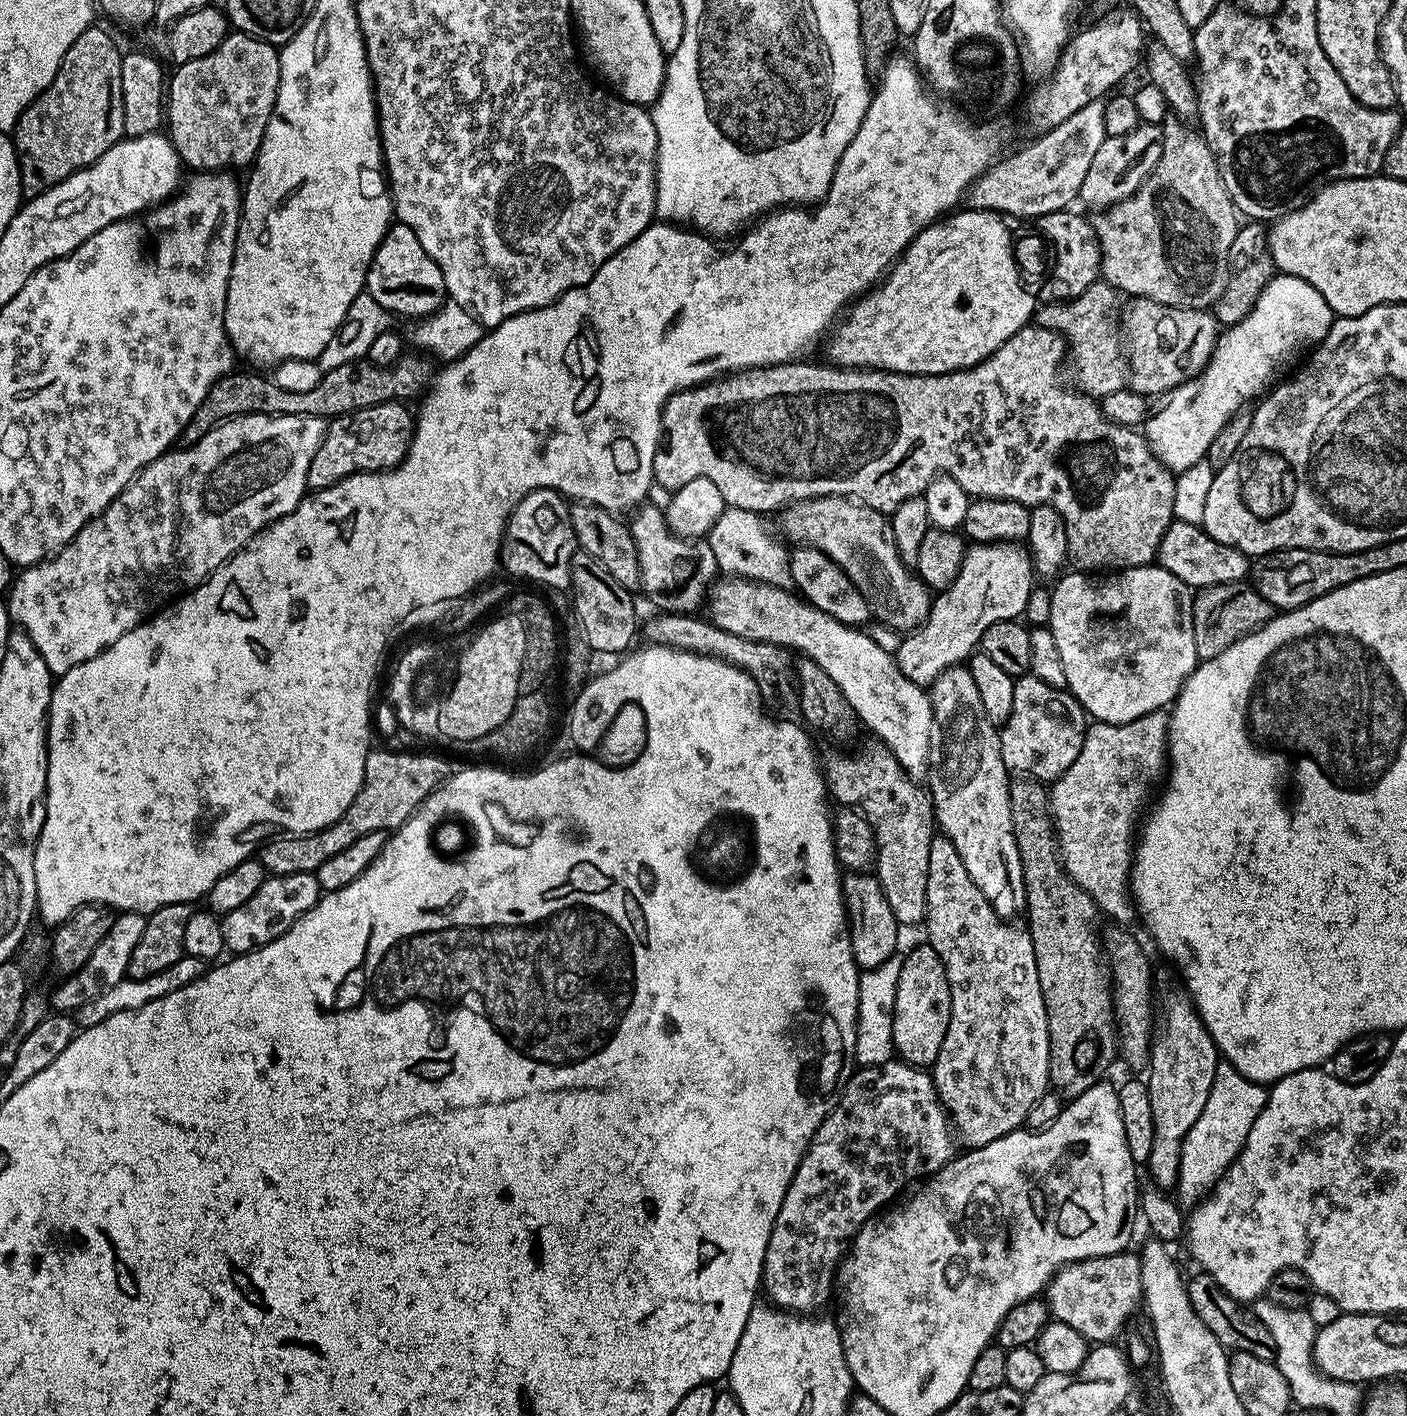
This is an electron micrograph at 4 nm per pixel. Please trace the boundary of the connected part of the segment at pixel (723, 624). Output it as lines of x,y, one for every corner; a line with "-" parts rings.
724,578
711,589
706,601
707,615
712,623
730,634
738,634
742,638
761,640
767,644
778,644
793,653
801,654
809,660
818,662
830,678
846,694
846,702
850,702
856,711
856,718
865,729
873,732
875,739
883,744
898,758
898,762
908,771
913,780
920,782
929,775
928,759
932,756
932,728
937,727
936,716
932,713
932,698
925,689
919,688
896,665
893,653
882,650
874,638
859,627
838,622
830,614
818,610
808,603
803,596
788,588
775,588
757,580
743,578

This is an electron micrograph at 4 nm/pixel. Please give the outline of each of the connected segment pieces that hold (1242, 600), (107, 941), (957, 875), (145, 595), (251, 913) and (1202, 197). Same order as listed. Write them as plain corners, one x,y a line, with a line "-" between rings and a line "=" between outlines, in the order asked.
1251,583
1215,584
1195,593
1192,602
1192,617
1194,618
1194,646
1197,661
1218,658
1222,650
1226,650
1243,636
1248,636
1261,624
1267,624
1274,615
1270,602
1266,602
=
120,912
116,917
114,926
102,942
98,942
98,950
90,954
90,962
82,966
74,975
67,977
56,988
56,993
51,993
50,1004
57,1013
72,1014
76,1009
85,1006
99,995
118,986
118,982
126,979
130,966
130,954
134,954
134,946
138,946
138,938
142,938
142,930
146,930
146,916
143,912
=
943,834
933,835
930,842
930,870
926,878
926,929
928,928
927,943
942,958
942,966
946,970
946,978
950,982
950,1026
946,1026
946,1038
942,1038
942,1050
938,1050
938,1058
932,1063
930,1075
938,1098
944,1104
944,1110
950,1117
950,1123
955,1135
960,1136
968,1143
969,1149
981,1148
1006,1134
1017,1131
1027,1121
1030,1114
1030,1106
1038,1102
1045,1092
1049,1091
1048,1059
1050,1058
1050,1038
1048,1037
1048,1019
1046,1018
1046,1006
1042,998
1042,986
1038,982
1038,966
1034,962
1034,946
1030,934
1023,928
1011,928
1011,923
1005,922
997,912
992,909
990,902
974,886
974,878
966,874
966,866
954,850
954,842
=
235,416
233,420
219,424
214,430
207,432
198,442
165,452
163,456
140,469
138,475
122,490
122,494
118,494
118,498
114,498
114,502
110,502
110,506
106,506
106,510
102,510
98,518
82,526
76,537
55,556
43,560
41,564
33,564
31,568
23,569
15,577
6,596
11,623
19,631
26,633
30,642
34,642
34,646
38,646
38,654
42,654
42,662
46,662
53,677
64,676
70,670
74,670
74,666
90,662
90,658
102,654
114,642
118,642
122,634
126,634
131,628
137,628
153,614
159,613
165,606
173,603
181,594
193,592
198,585
217,572
234,553
247,548
268,525
293,512
306,495
310,462
318,450
325,427
326,420
323,416
=
315,872
286,874
285,876
269,875
258,889
242,906
230,910
230,914
220,917
224,947
229,953
239,954
252,952
256,948
274,942
299,916
306,914
321,898
320,883
=
1169,118
1162,125
1164,129
1164,149
1162,150
1162,158
1158,158
1158,166
1154,166
1154,170
1142,182
1142,186
1130,198
1126,198
1122,202
1112,204
1110,207
1097,211
1091,217
1094,234
1100,243
1100,276
1110,286
1116,288
1117,293
1125,294
1135,298
1141,296
1147,300
1154,302
1162,302
1166,306
1174,306
1175,308
1203,308
1211,309
1216,300
1219,299
1223,291
1226,290
1228,277
1230,275
1229,263
1230,257
1233,255
1231,246
1234,243
1236,231
1238,229
1238,213
1236,205
1233,204
1230,194
1226,190
1226,182
1222,182
1222,174
1218,170
1218,162
1216,155
1210,150
1208,141
1204,139
1199,131
1191,132
1187,123
1181,122
1176,118

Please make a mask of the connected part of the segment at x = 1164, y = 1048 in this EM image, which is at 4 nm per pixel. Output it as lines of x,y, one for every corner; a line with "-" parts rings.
1172,970
1157,971
1154,988
1158,993
1158,1007
1154,1012
1154,1037
1146,1069
1150,1110
1154,1110
1154,1146
1146,1171
1152,1175
1151,1183
1155,1187
1172,1190
1178,1182
1184,1139
1206,1107
1206,1098
1210,1098
1210,1086
1214,1086
1214,1074
1222,1057
1214,1038
1196,1013
1196,1004
1181,977

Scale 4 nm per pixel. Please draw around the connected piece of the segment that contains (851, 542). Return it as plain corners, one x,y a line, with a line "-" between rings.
817,496
814,500
797,500
796,503
787,505
779,516
780,528
793,540
793,545
817,548
836,562
850,578
850,582
854,582
854,586
868,599
871,615
879,623
897,630
915,630
928,619
934,608
933,593
899,556
892,522
885,513
848,496

